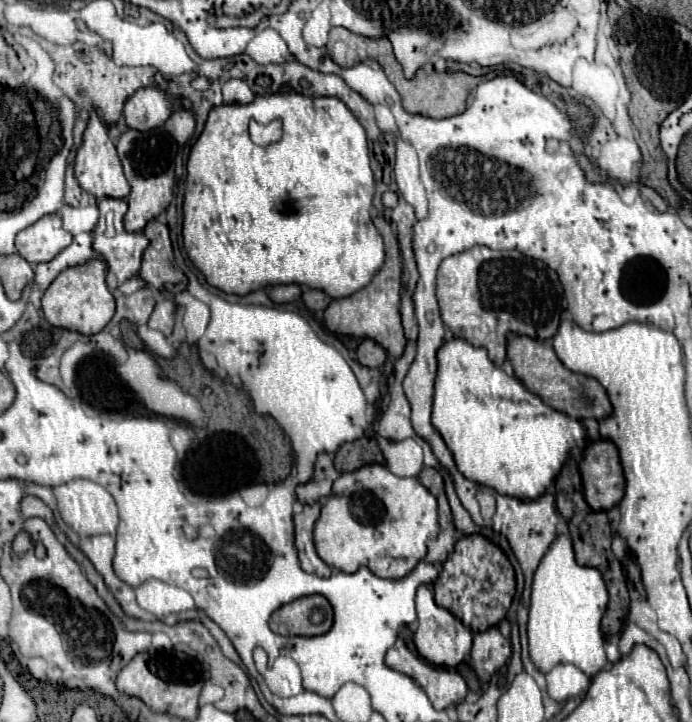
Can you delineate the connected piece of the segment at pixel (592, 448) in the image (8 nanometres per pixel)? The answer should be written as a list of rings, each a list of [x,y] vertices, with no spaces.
[[[599,439],[587,443],[579,463],[583,493],[593,511],[609,511],[623,497],[623,469],[613,441]]]

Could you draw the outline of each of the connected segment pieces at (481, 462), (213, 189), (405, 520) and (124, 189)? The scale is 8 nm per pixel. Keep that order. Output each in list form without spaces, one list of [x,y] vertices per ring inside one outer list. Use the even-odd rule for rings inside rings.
[[[459,337],[447,339],[437,351],[431,423],[467,479],[519,499],[543,495],[571,447],[583,447],[587,441],[581,421],[545,405],[517,379],[499,369],[483,347],[473,347]]]
[[[275,93],[275,95],[257,95],[253,103],[247,105],[219,105],[209,111],[207,123],[203,133],[199,135],[197,143],[191,149],[189,163],[187,163],[187,189],[185,189],[185,201],[183,201],[183,243],[189,259],[193,265],[205,275],[207,283],[235,295],[247,295],[251,291],[263,289],[267,285],[307,285],[311,289],[325,291],[333,299],[343,299],[353,295],[355,291],[361,291],[371,277],[377,273],[377,269],[383,265],[385,251],[383,251],[383,239],[375,225],[371,223],[371,201],[375,193],[375,179],[373,171],[369,167],[369,147],[365,139],[365,129],[355,119],[355,115],[347,109],[343,101],[337,97],[305,97],[301,93]],[[273,119],[279,119],[283,123],[283,137],[273,145],[255,145],[249,137],[249,121],[261,121],[269,123]]]
[[[365,465],[359,471],[343,473],[333,483],[333,493],[327,497],[319,523],[315,523],[315,547],[319,557],[343,573],[355,573],[361,565],[367,567],[373,575],[383,579],[403,579],[407,577],[419,561],[425,559],[429,541],[435,541],[439,535],[437,523],[437,499],[415,479],[403,479],[393,475],[383,465]]]
[[[91,113],[89,123],[87,123],[87,131],[83,135],[83,147],[77,151],[75,157],[75,177],[79,181],[79,185],[91,193],[97,199],[125,199],[129,195],[129,183],[123,175],[123,167],[121,161],[117,157],[115,145],[107,135],[107,127],[101,123],[101,119],[97,117],[97,113]]]

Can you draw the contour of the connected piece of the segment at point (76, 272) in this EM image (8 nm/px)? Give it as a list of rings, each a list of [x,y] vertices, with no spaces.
[[[91,259],[87,263],[67,267],[65,271],[61,271],[41,297],[47,321],[55,327],[71,329],[81,335],[99,333],[115,313],[115,299],[105,283],[105,277],[107,277],[107,263],[103,259]]]

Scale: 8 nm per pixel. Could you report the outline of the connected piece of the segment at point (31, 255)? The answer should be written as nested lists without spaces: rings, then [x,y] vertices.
[[[45,215],[17,235],[15,247],[29,263],[45,263],[71,245],[71,239],[73,235],[63,229],[61,217]]]

